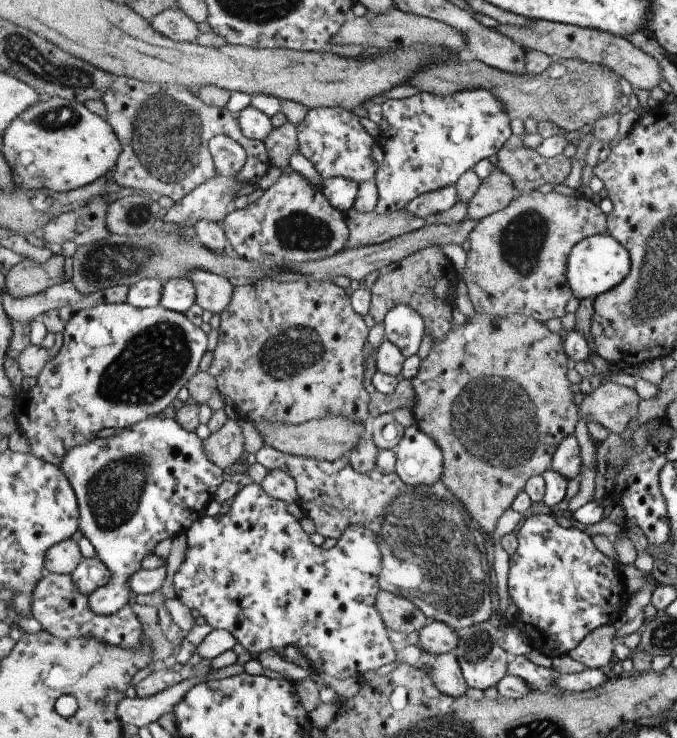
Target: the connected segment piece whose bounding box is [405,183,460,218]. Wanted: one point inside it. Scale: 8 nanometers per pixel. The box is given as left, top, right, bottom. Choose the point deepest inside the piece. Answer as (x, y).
(438, 201)

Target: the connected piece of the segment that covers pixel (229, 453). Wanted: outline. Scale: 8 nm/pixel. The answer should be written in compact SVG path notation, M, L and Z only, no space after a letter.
M239 418L229 419L221 430L210 433L203 440L206 455L211 462L217 464L222 469L233 466L237 460L241 460L245 452L245 437L243 429L239 426Z

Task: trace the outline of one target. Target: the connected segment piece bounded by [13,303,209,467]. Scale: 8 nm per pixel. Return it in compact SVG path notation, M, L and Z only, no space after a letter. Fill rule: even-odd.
M103 303L90 309L76 310L73 318L67 323L63 337L60 351L41 371L34 388L27 392L21 392L15 398L16 409L13 413L18 428L27 435L33 446L31 453L58 467L59 464L63 464L67 454L77 446L83 446L83 444L99 439L102 435L114 430L133 426L137 422L145 420L145 418L155 417L156 414L161 414L171 404L177 405L177 392L183 386L187 387L189 381L199 372L199 364L207 354L207 342L209 342L207 333L203 332L186 314L166 309L161 304L156 307L137 308L129 303Z

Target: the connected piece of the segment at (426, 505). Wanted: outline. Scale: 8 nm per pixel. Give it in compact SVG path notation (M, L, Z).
M265 445L256 455L257 462L261 463L263 466L266 466L270 471L273 469L281 469L286 473L289 473L296 481L298 493L300 494L299 504L305 510L307 518L312 520L316 528L316 532L321 534L324 538L338 538L342 537L342 534L346 532L347 529L351 528L353 525L363 525L371 530L375 531L375 534L381 535L378 538L380 549L382 550L383 557L383 566L381 574L379 577L380 587L383 590L392 592L396 595L403 594L403 598L411 598L411 602L415 602L415 606L418 606L432 621L441 621L447 623L449 627L455 630L456 633L461 634L463 628L467 628L475 625L475 622L484 623L493 616L493 582L491 582L491 564L487 564L487 546L485 546L485 538L487 538L487 530L483 530L483 526L479 524L468 513L467 506L463 504L462 499L460 499L452 490L447 488L447 483L442 480L435 484L435 486L425 486L417 485L411 486L408 485L402 478L398 475L397 472L391 474L385 474L383 471L380 471L378 468L374 471L363 474L355 468L350 461L348 456L341 457L336 461L328 460L319 460L311 457L304 457L294 454L289 454L283 451L280 451L278 448L272 447L271 445Z

